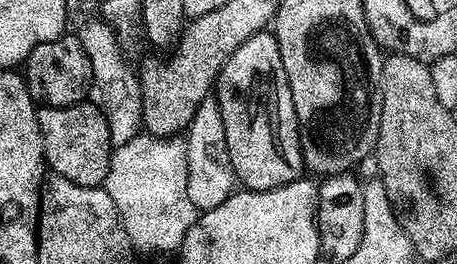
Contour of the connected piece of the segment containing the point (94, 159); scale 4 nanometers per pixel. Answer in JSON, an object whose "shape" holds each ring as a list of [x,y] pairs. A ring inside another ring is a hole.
{"shape":[[[81,103],[70,107],[44,107],[37,112],[36,118],[47,168],[55,176],[70,179],[70,183],[78,183],[82,187],[103,186],[114,148],[106,115],[102,115],[96,105]]]}

